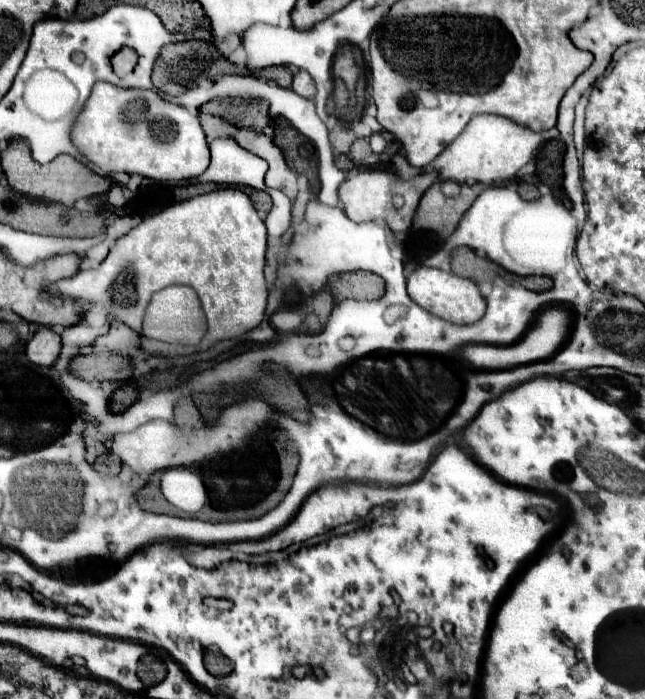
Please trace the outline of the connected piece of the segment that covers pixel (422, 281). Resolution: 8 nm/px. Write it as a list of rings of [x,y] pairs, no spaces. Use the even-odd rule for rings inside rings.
[[[420,266],[408,276],[408,294],[416,304],[426,308],[434,316],[452,320],[454,324],[472,324],[480,320],[480,316],[484,316],[486,310],[486,302],[472,280],[430,266]]]

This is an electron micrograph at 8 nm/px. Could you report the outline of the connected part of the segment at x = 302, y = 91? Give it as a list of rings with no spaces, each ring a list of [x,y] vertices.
[[[298,70],[294,74],[294,82],[292,82],[292,90],[298,92],[304,98],[314,98],[316,94],[316,84],[312,80],[312,76],[306,70]]]

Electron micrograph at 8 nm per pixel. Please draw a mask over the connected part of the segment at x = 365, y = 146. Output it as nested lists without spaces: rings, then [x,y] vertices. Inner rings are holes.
[[[358,138],[352,148],[350,148],[350,158],[352,162],[358,164],[366,164],[366,166],[374,166],[380,162],[380,156],[370,148],[370,140],[368,138]]]

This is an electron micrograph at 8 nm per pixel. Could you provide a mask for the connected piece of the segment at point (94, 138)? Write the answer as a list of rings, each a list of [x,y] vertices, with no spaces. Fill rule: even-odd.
[[[96,82],[84,110],[78,116],[76,128],[72,130],[72,138],[76,140],[80,152],[92,164],[100,166],[104,174],[118,170],[128,174],[140,174],[152,180],[186,180],[200,176],[210,164],[210,152],[198,116],[190,114],[184,106],[162,100],[156,92],[122,90],[108,82]]]

